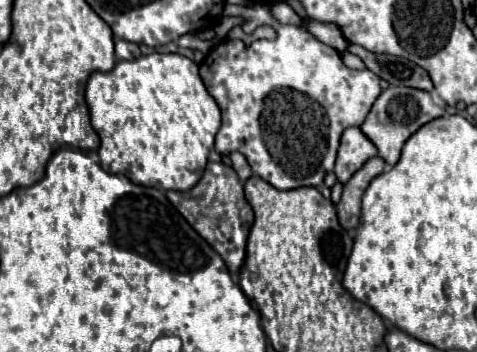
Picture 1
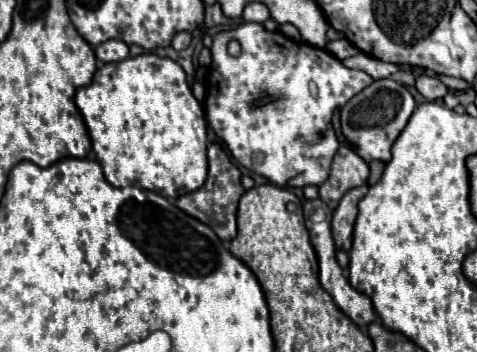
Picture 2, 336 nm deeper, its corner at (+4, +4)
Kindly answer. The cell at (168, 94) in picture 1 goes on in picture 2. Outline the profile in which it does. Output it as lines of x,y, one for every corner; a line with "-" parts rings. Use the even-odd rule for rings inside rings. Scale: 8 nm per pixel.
141,54
123,62
103,64
97,68
93,82
77,90
75,104
83,114
97,162
111,184
131,184
165,194
165,198
177,198
199,190
207,180
207,122
199,100
187,84
185,70
175,60

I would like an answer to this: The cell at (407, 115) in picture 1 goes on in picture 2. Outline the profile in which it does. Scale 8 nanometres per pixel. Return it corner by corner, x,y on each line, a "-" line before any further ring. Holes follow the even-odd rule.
381,78
381,80
375,80
365,90
361,90
341,108
341,128
345,138
357,146
357,154
365,162
371,162
371,160
389,162
393,142
407,126
415,108
417,104
405,86
397,84
391,78

